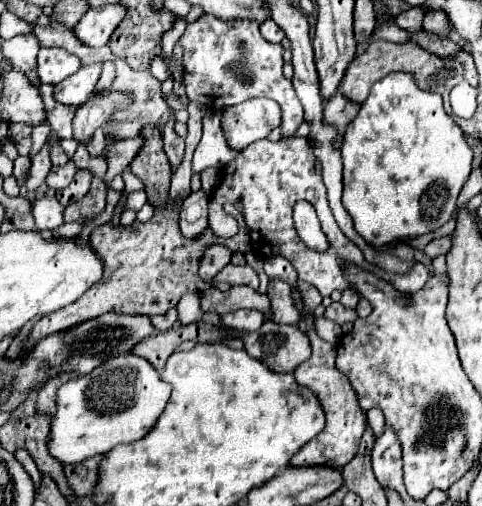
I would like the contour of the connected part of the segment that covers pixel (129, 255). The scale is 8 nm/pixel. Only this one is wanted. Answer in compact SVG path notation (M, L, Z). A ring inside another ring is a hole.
M189 102L187 112L189 112L189 120L187 120L189 134L185 138L187 150L185 150L185 158L183 158L181 166L177 168L177 172L171 178L171 192L169 192L167 206L157 208L155 216L145 224L135 222L129 228L121 228L121 226L113 228L111 224L105 224L105 226L95 228L89 236L89 244L91 244L93 252L99 256L99 260L103 262L101 280L97 284L93 284L93 288L89 288L89 292L85 292L85 296L81 296L81 300L75 300L73 304L69 304L49 316L43 316L31 328L29 336L23 340L23 344L21 344L23 350L29 348L29 344L33 344L33 340L41 340L41 336L49 336L49 332L65 332L65 328L75 328L77 324L83 324L85 320L93 320L105 312L121 312L121 314L131 314L131 316L133 314L163 314L169 308L177 306L177 302L183 294L207 290L207 284L197 274L205 248L212 244L221 244L236 252L243 251L239 247L246 247L244 249L251 247L244 218L233 204L225 204L223 209L227 214L237 218L239 230L235 236L227 238L226 242L225 238L214 235L210 227L197 240L187 240L181 236L179 208L173 206L173 198L189 194L191 158L201 140L201 120L203 120L207 108L197 102Z

